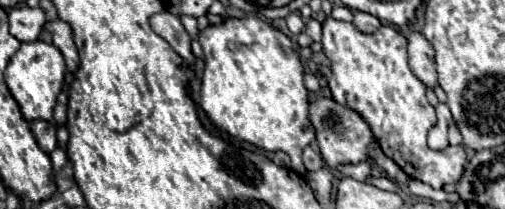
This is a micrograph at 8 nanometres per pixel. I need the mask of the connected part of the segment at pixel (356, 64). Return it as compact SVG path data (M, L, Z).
M327 17L323 21L323 37L321 47L327 59L331 61L331 77L329 87L333 93L333 99L339 103L345 103L347 107L353 107L357 113L363 115L363 119L371 125L375 139L379 141L383 153L393 159L409 177L429 183L435 189L441 189L447 183L455 183L461 177L461 171L465 167L465 149L461 145L457 147L445 147L441 151L433 151L427 145L427 131L435 125L435 109L427 103L425 97L425 85L413 75L407 63L407 39L395 31L389 25L383 25L373 35L359 33L351 23L337 21Z

